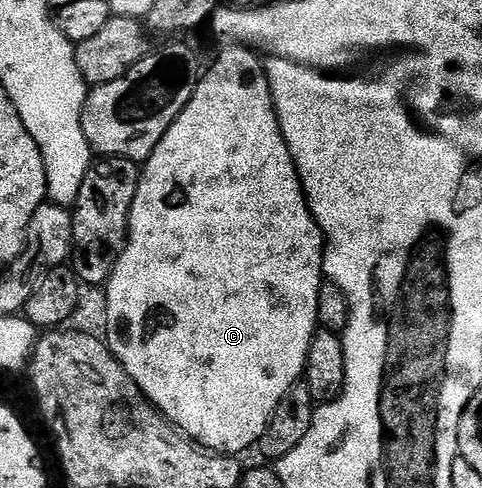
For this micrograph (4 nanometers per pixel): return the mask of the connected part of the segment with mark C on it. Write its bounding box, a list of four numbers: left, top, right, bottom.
[104,45,325,456]

